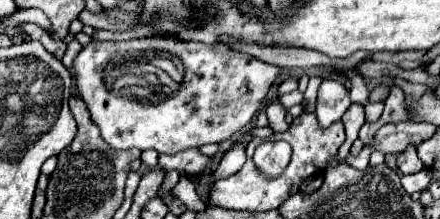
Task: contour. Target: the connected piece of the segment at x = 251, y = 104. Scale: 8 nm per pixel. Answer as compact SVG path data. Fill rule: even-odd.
M129 39L129 41L91 41L87 47L83 47L83 51L75 57L73 61L73 67L75 67L75 79L77 79L77 89L81 93L81 99L87 103L87 109L95 121L95 125L101 129L101 137L109 143L111 149L131 149L131 147L137 147L141 151L145 149L155 149L157 153L167 153L167 155L173 155L173 153L179 153L183 149L191 149L191 147L201 147L201 145L207 145L207 143L221 143L225 139L231 139L235 133L239 133L249 121L251 117L257 113L257 109L261 107L261 101L265 99L267 91L271 85L277 83L277 77L281 75L281 67L275 67L275 65L269 65L269 63L263 63L247 53L241 53L241 51L233 51L231 47L225 47L225 45L205 45L205 43L195 43L195 41L177 41L177 39ZM139 51L165 51L165 53L171 53L175 55L181 63L185 63L185 79L183 83L179 85L177 91L173 91L171 95L165 97L165 93L161 93L163 97L161 99L151 99L149 93L145 89L149 87L143 87L139 85L139 75L135 75L137 71L133 69L131 73L127 71L125 75L121 75L121 55L137 55Z

